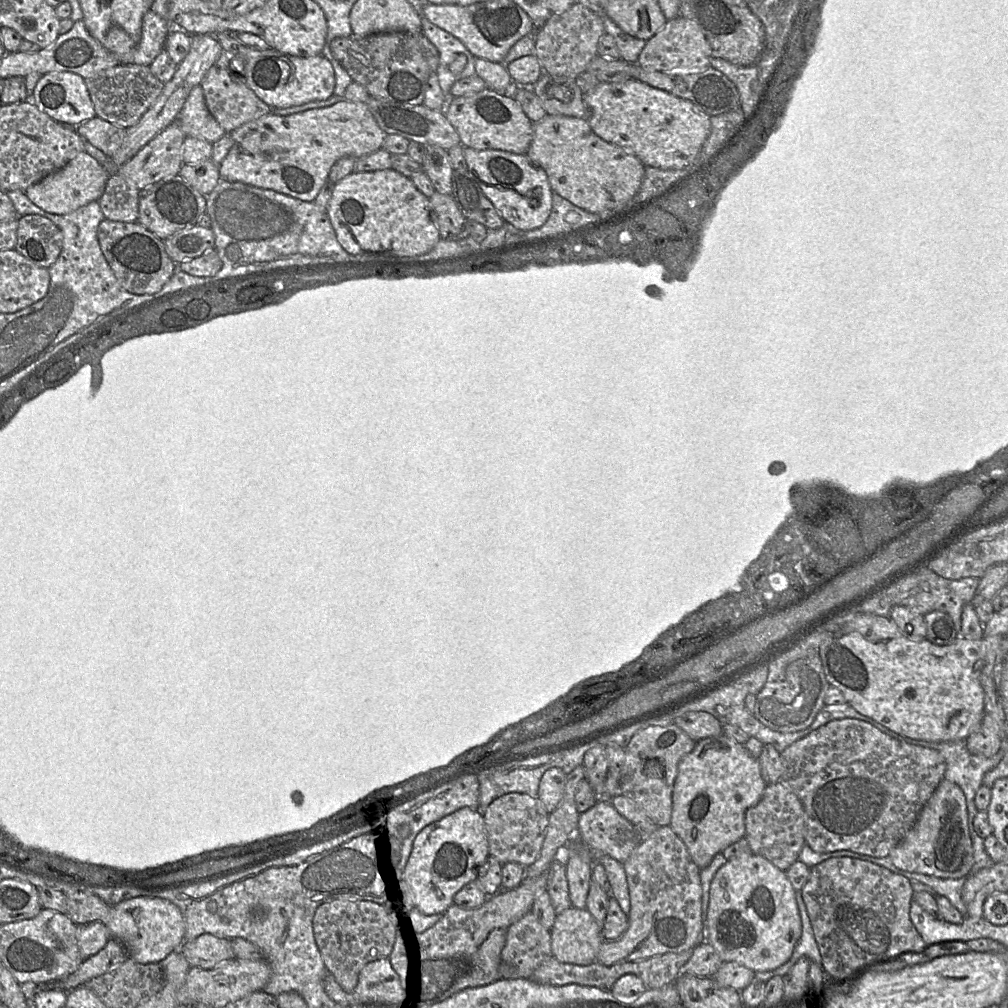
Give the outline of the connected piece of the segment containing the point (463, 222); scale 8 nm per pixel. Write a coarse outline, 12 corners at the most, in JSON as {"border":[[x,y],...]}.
{"border":[[450,195],[428,199],[442,239],[470,236],[468,220]]}

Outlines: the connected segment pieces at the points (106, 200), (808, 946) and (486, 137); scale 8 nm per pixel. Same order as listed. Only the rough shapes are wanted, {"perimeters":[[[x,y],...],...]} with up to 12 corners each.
{"perimeters":[[[111,173],[97,200],[104,218],[138,221],[139,191]],[[801,891],[796,900],[802,922],[801,937],[788,962],[775,970],[756,973],[767,983],[786,975],[801,957],[821,964],[820,951]],[[508,94],[453,97],[461,144],[526,154],[533,122]]]}

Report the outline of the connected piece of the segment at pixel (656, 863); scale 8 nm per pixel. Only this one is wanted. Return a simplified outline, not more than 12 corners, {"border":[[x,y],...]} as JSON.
{"border":[[669,825],[623,866],[614,965],[704,942],[701,869]]}

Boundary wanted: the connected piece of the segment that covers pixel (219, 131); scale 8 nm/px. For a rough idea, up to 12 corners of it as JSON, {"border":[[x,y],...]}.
{"border":[[201,86],[176,121],[186,137],[211,144],[226,134],[208,110]]}

